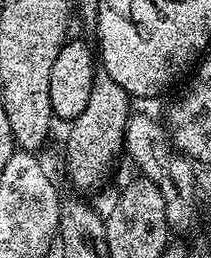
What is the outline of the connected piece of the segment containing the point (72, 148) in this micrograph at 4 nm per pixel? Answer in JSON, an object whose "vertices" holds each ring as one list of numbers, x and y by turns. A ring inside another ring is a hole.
{"vertices":[[96,71,93,90,89,90,89,103,68,127,71,129,67,132,67,176,72,189,99,188,106,182,107,175,115,168,115,159,124,151,126,124,133,113,131,104,132,97,121,90,107,72]]}

